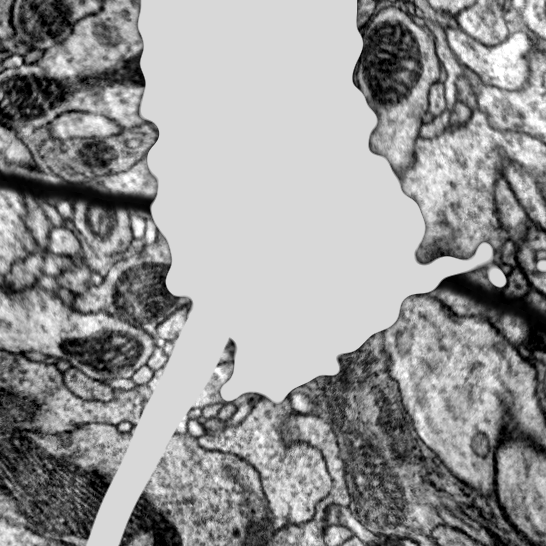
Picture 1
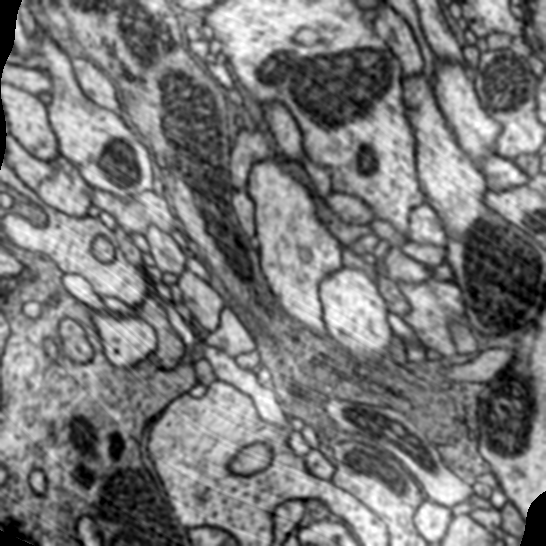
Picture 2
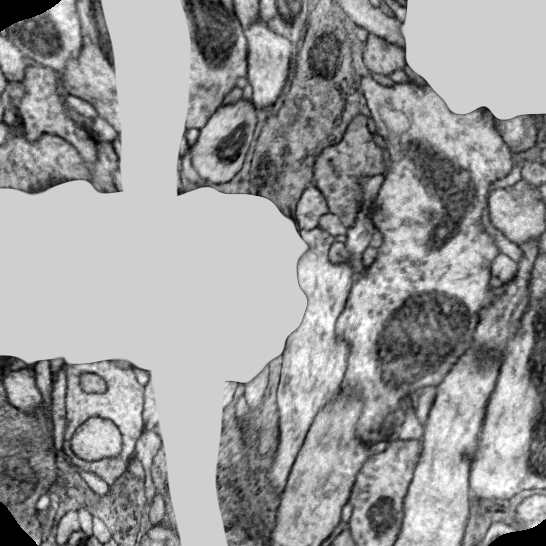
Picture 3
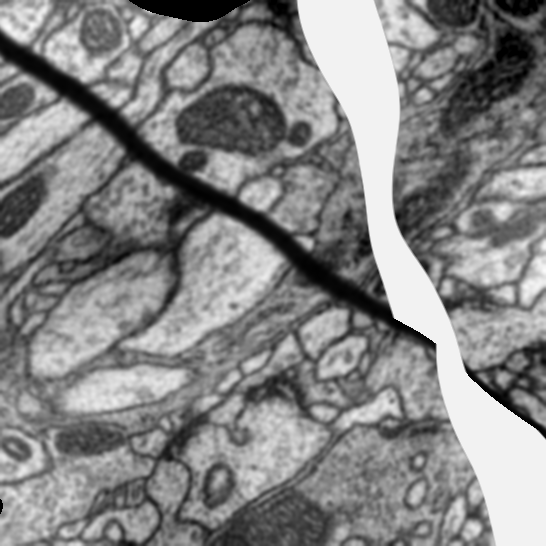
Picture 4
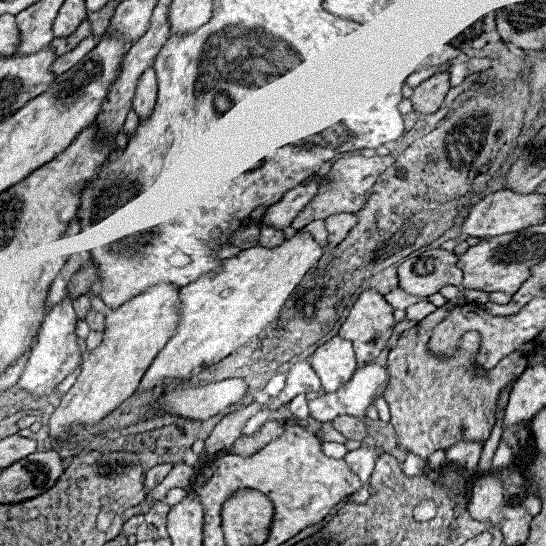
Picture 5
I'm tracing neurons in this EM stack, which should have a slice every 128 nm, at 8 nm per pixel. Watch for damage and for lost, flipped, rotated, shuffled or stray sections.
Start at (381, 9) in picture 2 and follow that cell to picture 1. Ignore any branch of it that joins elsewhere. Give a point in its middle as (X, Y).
(394, 61)

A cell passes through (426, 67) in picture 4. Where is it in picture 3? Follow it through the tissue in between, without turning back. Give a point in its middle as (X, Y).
(379, 56)

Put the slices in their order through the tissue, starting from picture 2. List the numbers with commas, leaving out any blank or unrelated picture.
2, 4, 5, 3, 1

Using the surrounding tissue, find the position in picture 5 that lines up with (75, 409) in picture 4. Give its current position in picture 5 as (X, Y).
(111, 432)

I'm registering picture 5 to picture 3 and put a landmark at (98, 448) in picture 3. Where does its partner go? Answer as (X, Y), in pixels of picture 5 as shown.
(234, 524)

